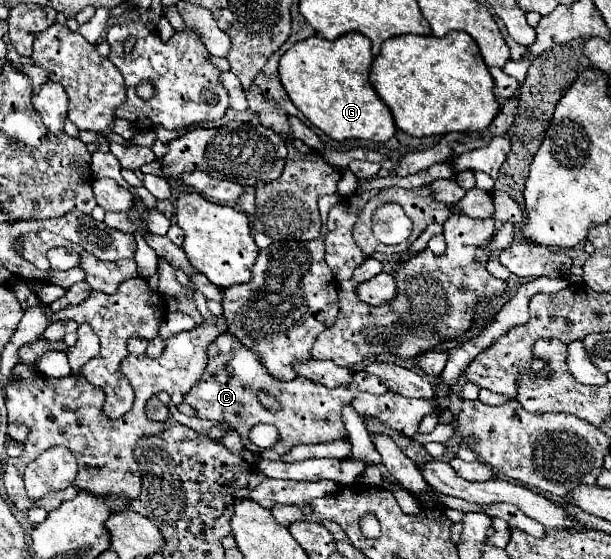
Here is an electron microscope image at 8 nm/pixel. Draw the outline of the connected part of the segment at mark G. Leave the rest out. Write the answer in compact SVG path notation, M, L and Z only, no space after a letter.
M346 33L336 41L314 35L290 47L280 59L278 71L280 81L298 111L306 115L310 123L322 129L328 137L336 141L388 141L396 133L394 117L368 81L372 63L372 43L360 33Z

